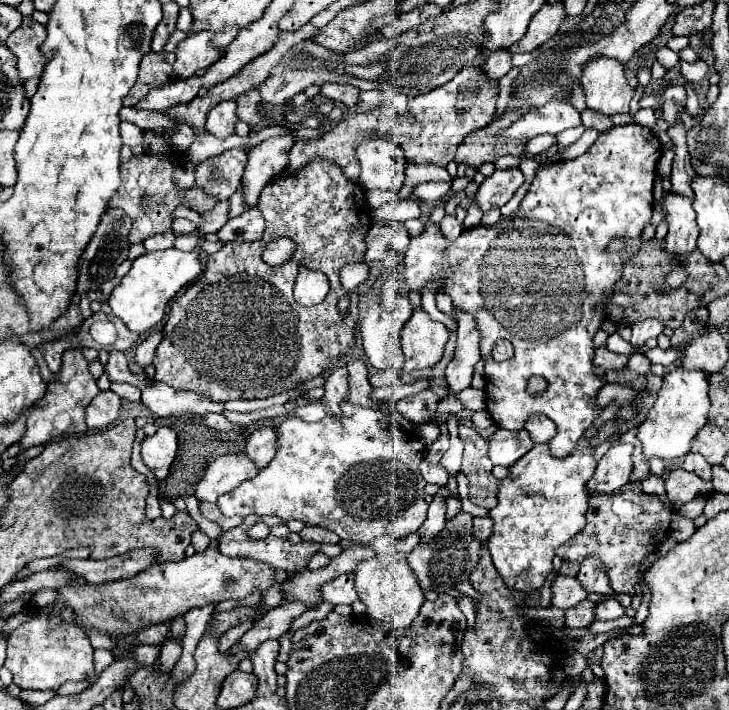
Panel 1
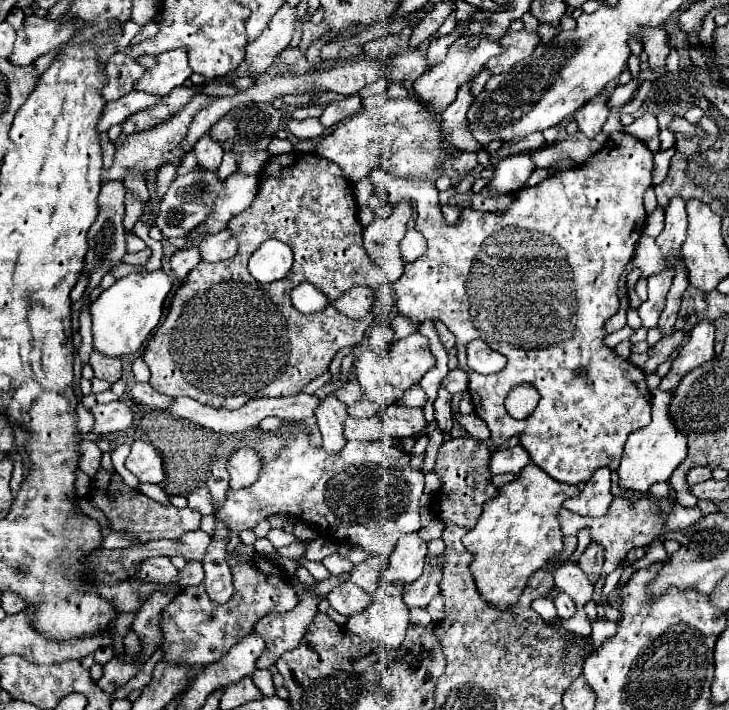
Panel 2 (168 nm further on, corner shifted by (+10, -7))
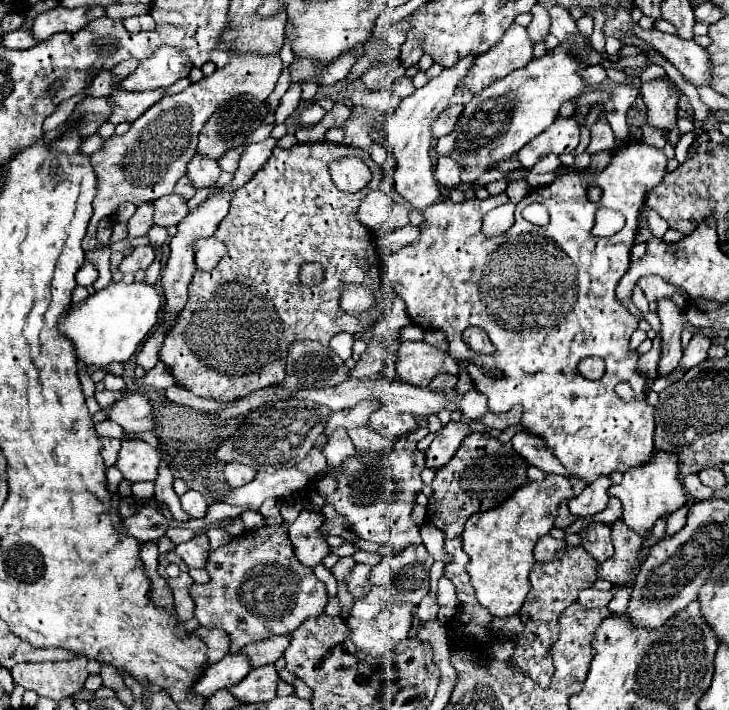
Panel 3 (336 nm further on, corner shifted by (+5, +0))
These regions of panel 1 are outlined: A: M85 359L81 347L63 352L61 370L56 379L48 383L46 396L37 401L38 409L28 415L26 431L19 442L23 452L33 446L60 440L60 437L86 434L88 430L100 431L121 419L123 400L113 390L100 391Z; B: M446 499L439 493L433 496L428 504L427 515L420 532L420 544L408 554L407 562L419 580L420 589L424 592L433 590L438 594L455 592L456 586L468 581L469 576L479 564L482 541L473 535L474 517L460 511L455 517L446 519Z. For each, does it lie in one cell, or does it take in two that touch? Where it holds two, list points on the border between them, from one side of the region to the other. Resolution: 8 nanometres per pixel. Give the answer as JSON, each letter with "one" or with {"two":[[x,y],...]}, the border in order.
{"A":{"two":[[100,391],[85,408],[85,424],[88,429]]},"B":{"two":[[446,519],[444,525],[432,540],[428,543],[420,542]]}}

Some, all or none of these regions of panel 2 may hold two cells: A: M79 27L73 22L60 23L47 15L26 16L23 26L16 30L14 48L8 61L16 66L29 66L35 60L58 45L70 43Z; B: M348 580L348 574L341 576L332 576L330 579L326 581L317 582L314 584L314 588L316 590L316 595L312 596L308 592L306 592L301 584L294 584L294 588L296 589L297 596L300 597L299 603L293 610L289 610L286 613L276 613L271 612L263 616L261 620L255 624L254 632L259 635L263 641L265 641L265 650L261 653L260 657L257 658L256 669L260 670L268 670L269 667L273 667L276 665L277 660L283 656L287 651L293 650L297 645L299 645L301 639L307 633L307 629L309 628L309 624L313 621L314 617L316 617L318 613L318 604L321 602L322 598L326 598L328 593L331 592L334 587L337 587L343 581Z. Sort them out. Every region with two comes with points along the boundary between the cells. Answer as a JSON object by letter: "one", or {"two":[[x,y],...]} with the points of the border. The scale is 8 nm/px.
{"A":"one","B":"one"}

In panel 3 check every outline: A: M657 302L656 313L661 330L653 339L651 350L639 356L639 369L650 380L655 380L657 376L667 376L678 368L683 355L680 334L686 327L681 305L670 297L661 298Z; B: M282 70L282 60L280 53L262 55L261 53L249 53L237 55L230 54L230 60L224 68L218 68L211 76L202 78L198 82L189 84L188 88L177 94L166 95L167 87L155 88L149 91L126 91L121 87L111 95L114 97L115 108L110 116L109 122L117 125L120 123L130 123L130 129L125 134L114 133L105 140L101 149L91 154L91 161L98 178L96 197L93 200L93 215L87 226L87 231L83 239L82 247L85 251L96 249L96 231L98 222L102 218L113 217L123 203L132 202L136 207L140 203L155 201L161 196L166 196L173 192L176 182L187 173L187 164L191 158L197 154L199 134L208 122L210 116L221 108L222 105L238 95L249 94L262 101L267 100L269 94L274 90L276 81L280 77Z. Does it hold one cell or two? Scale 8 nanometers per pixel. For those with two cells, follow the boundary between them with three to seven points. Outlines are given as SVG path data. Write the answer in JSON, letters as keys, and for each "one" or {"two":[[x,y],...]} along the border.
{"A":{"two":[[659,335],[660,361],[657,364],[658,375]]},"B":{"two":[[167,95],[156,101],[131,124]]}}

